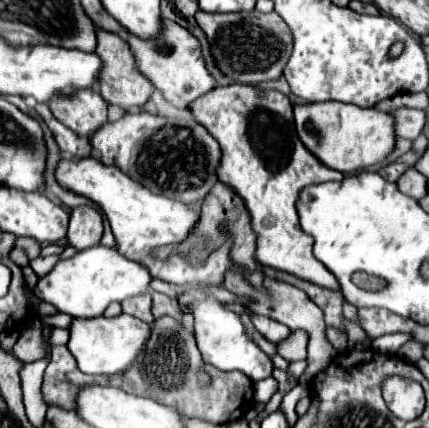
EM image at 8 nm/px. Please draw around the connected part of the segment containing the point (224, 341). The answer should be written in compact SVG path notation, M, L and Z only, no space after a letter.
M188 289L188 293L196 299L196 309L194 309L194 333L198 341L198 349L204 357L206 363L214 365L216 369L222 371L242 371L246 373L254 383L260 379L266 379L272 375L272 361L270 357L246 337L244 327L240 323L240 317L234 315L232 311L224 309L220 301L214 297L202 293L200 289Z

